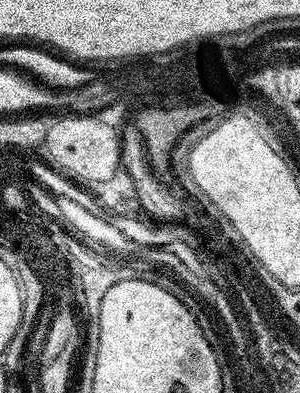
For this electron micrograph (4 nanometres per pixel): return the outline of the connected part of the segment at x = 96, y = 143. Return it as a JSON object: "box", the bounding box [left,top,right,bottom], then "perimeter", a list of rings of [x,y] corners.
{"box":[43,114,121,186],"perimeter":[[[64,114],[61,120],[52,120],[48,125],[48,138],[44,141],[43,151],[48,151],[48,156],[57,164],[55,167],[67,179],[73,182],[79,182],[81,185],[97,186],[113,178],[116,172],[121,171],[121,137],[117,129],[112,129],[104,120],[99,120],[100,116],[96,114]]]}

